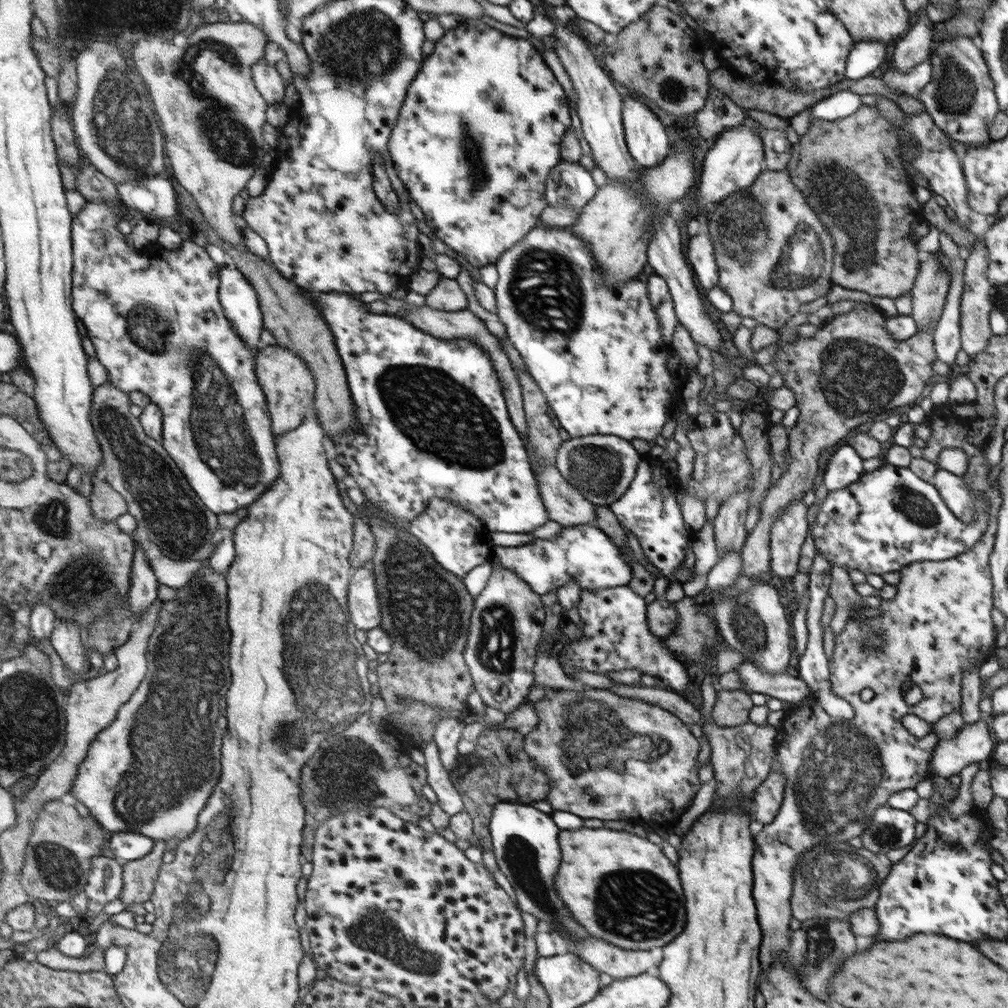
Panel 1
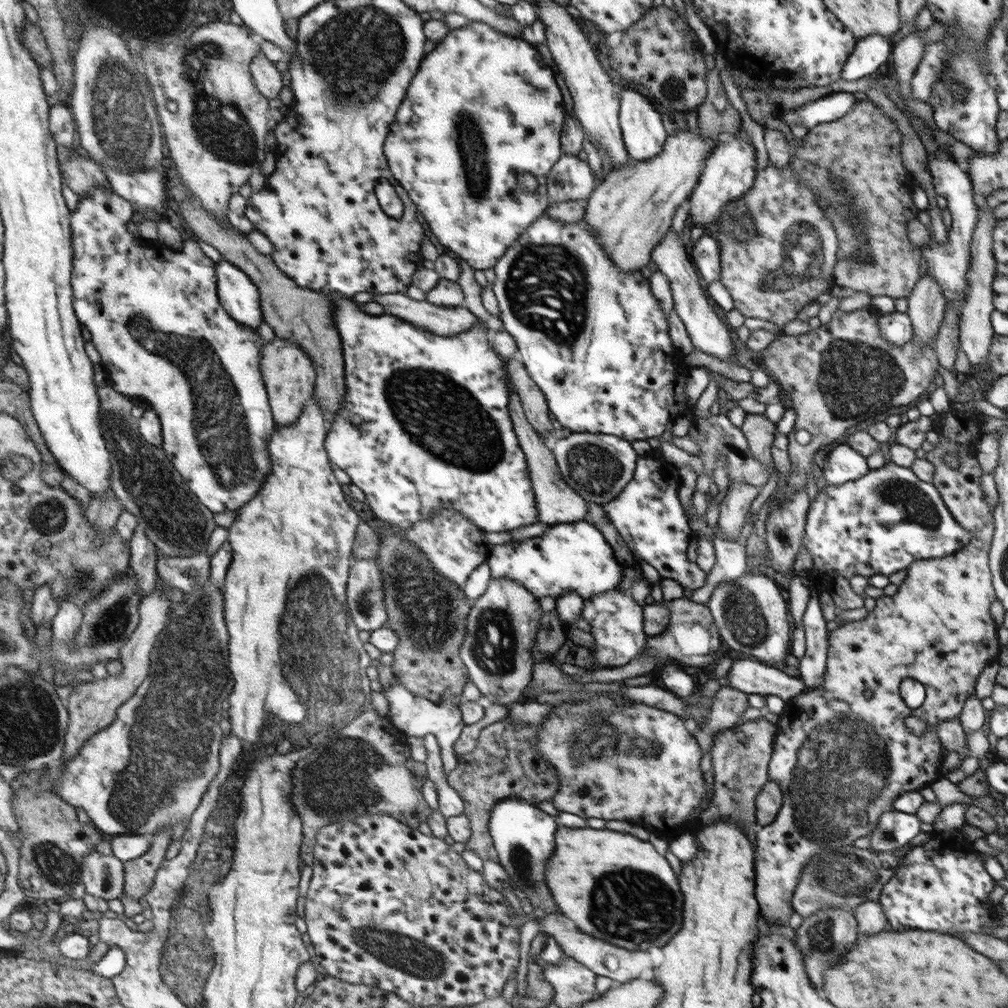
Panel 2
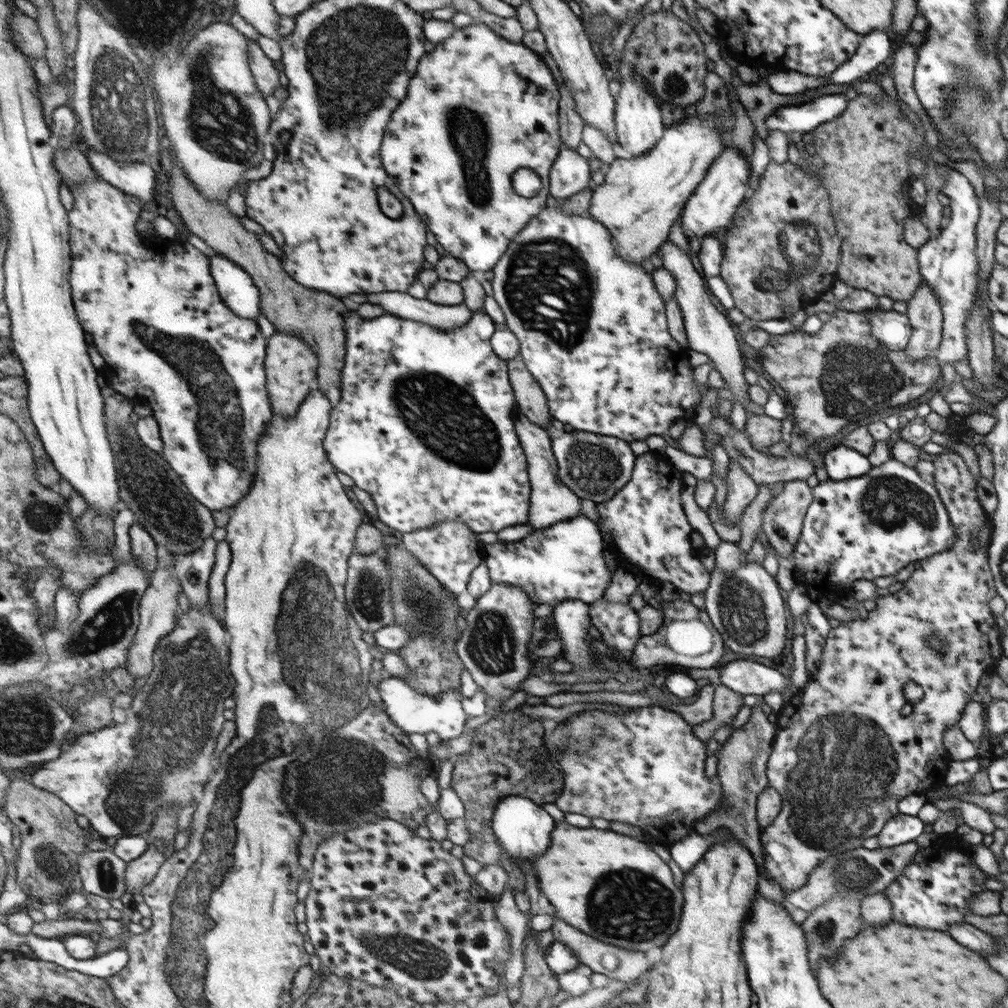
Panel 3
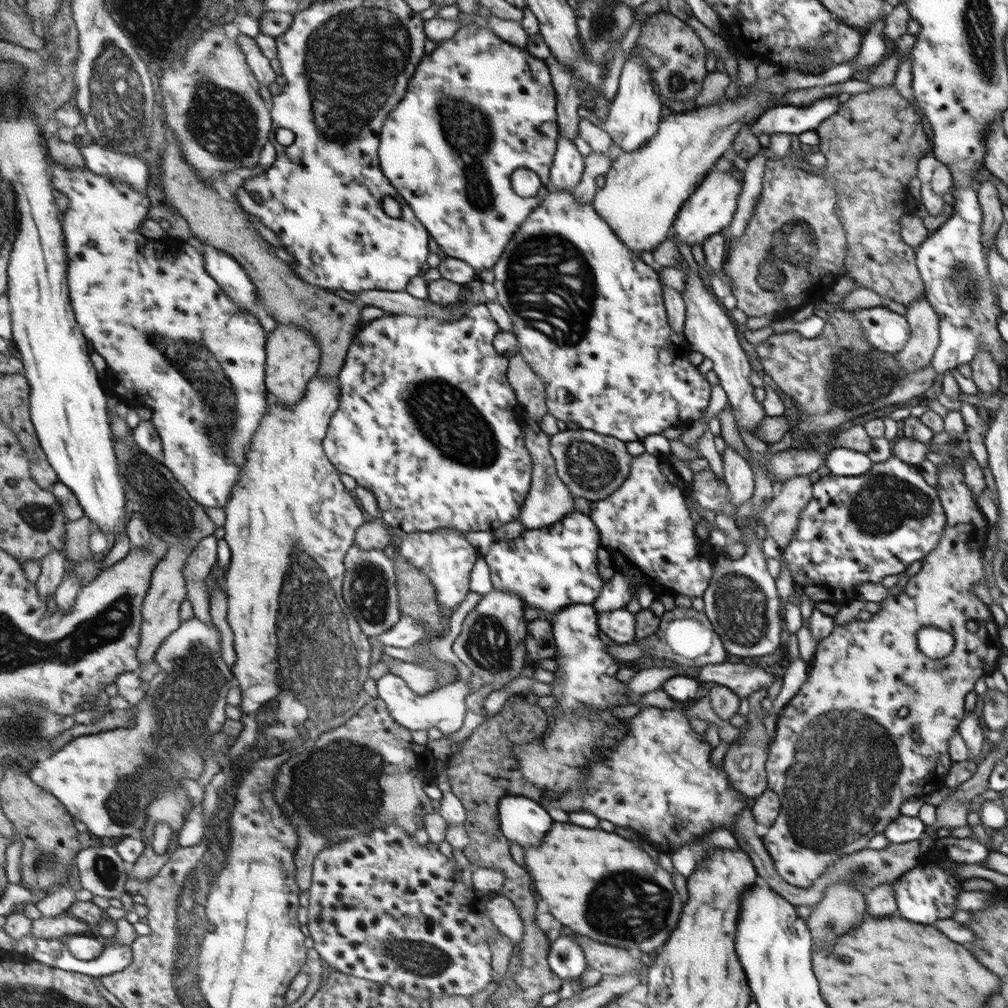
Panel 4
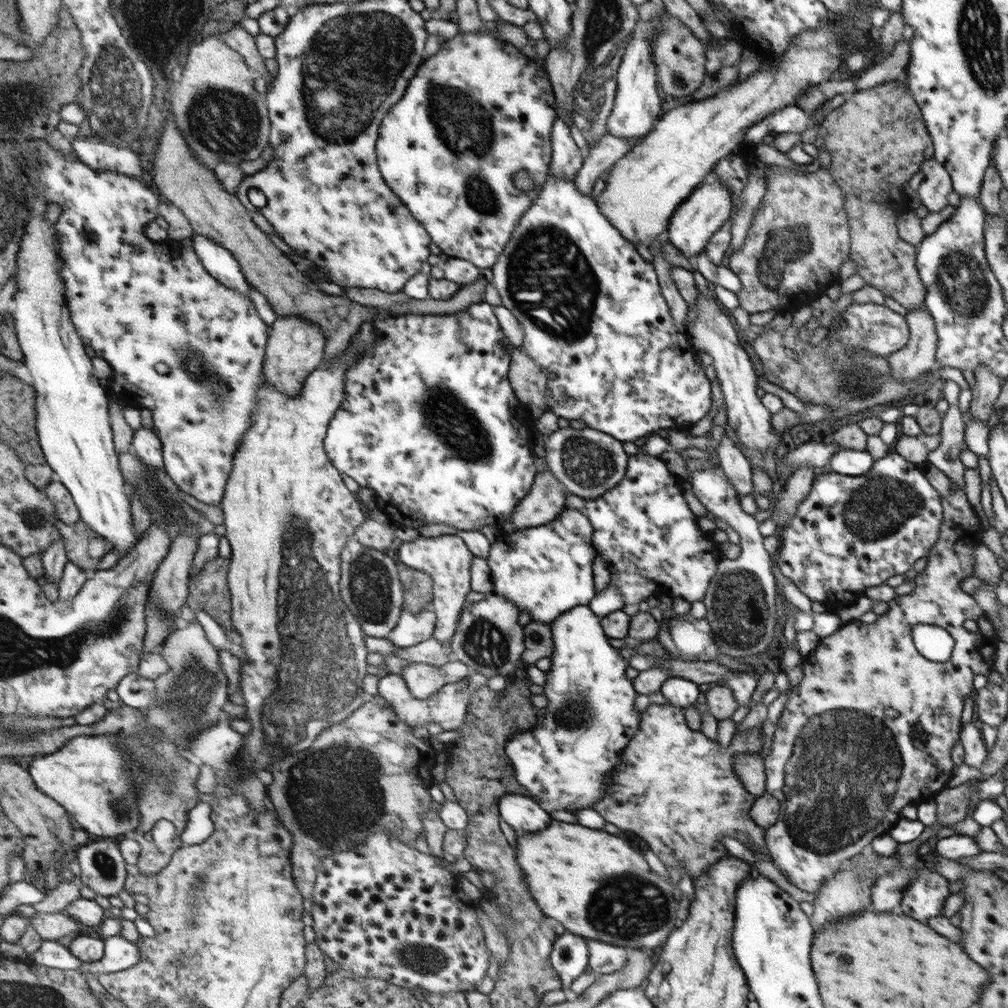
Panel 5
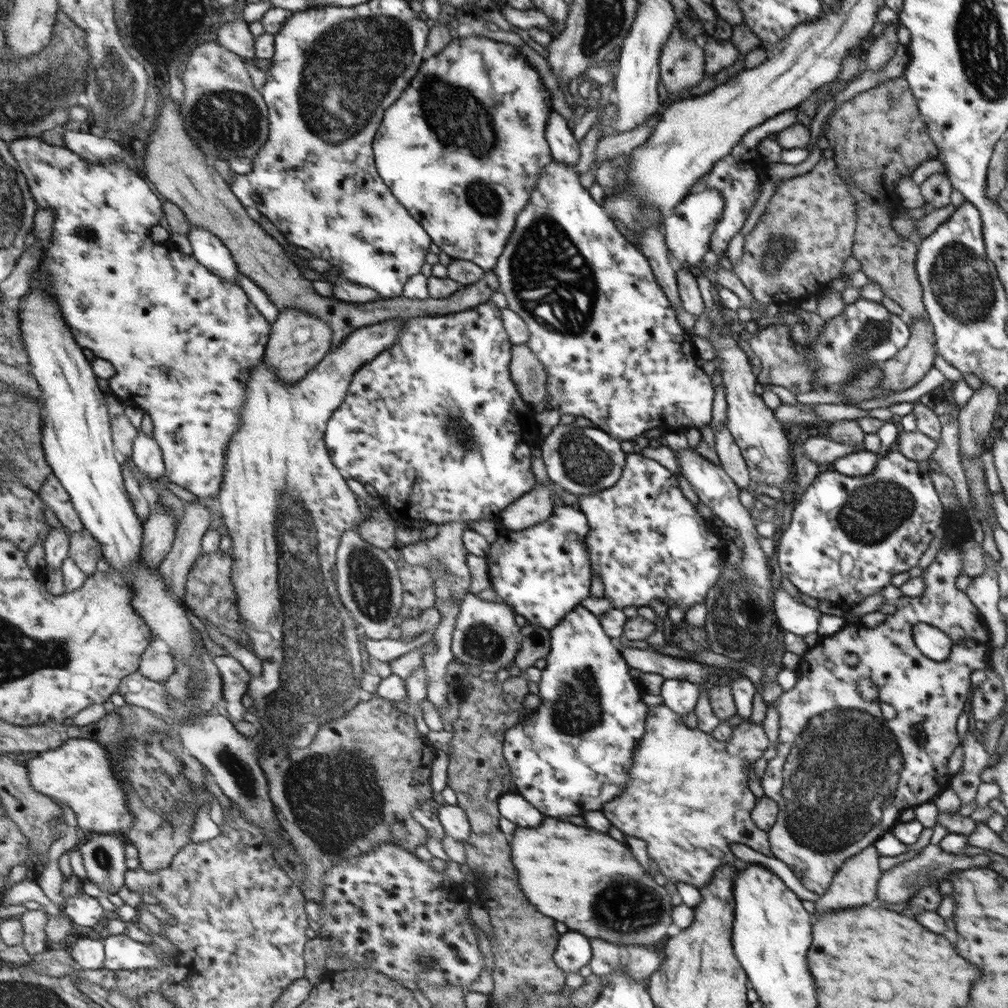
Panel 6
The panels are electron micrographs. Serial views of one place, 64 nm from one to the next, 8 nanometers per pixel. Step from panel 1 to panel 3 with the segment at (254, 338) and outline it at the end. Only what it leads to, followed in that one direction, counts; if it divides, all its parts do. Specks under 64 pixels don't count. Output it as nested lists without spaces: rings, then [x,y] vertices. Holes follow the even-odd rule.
[[[222,255],[211,257],[211,270],[228,305],[240,317],[256,319],[263,312],[262,294],[255,279],[238,263]]]

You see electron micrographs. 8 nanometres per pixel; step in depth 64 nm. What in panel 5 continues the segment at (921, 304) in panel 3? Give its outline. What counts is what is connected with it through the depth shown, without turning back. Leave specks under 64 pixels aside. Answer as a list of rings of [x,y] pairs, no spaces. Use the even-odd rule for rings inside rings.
[[[927,306],[922,310],[908,311],[906,318],[911,325],[911,342],[886,359],[898,382],[916,380],[924,372],[934,370],[938,354],[936,322]]]

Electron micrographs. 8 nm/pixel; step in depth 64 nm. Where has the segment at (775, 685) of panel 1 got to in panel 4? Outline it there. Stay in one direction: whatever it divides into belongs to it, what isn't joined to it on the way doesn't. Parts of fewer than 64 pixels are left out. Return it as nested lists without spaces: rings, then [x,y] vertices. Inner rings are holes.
[[[731,658],[718,664],[700,665],[696,667],[698,675],[695,680],[700,683],[718,683],[730,688],[738,699],[748,699],[754,692],[769,688],[777,682],[778,676],[764,670],[748,660]]]

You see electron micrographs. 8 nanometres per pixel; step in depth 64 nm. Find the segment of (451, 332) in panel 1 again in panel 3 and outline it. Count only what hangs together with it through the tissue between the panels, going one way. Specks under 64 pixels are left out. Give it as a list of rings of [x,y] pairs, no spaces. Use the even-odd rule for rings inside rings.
[[[407,291],[367,293],[366,303],[381,306],[386,313],[428,323],[438,329],[456,329],[472,318],[470,308],[464,303],[444,306],[427,298],[414,298]],[[518,403],[514,404],[514,410],[515,428],[518,430],[519,440],[522,442],[523,450],[526,451],[528,466],[530,466],[531,508],[528,511],[528,525],[536,529],[546,528],[580,515],[582,499],[570,491],[558,476],[557,462],[551,449],[552,436],[524,416]]]

